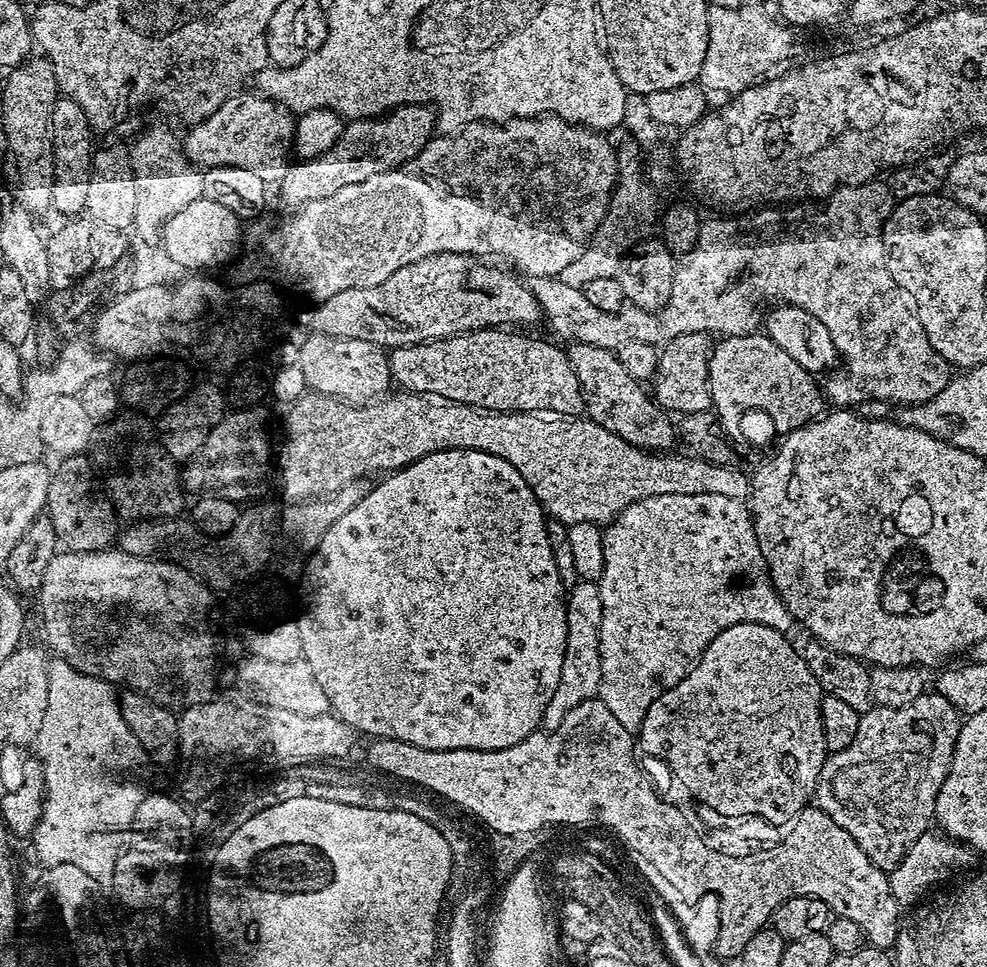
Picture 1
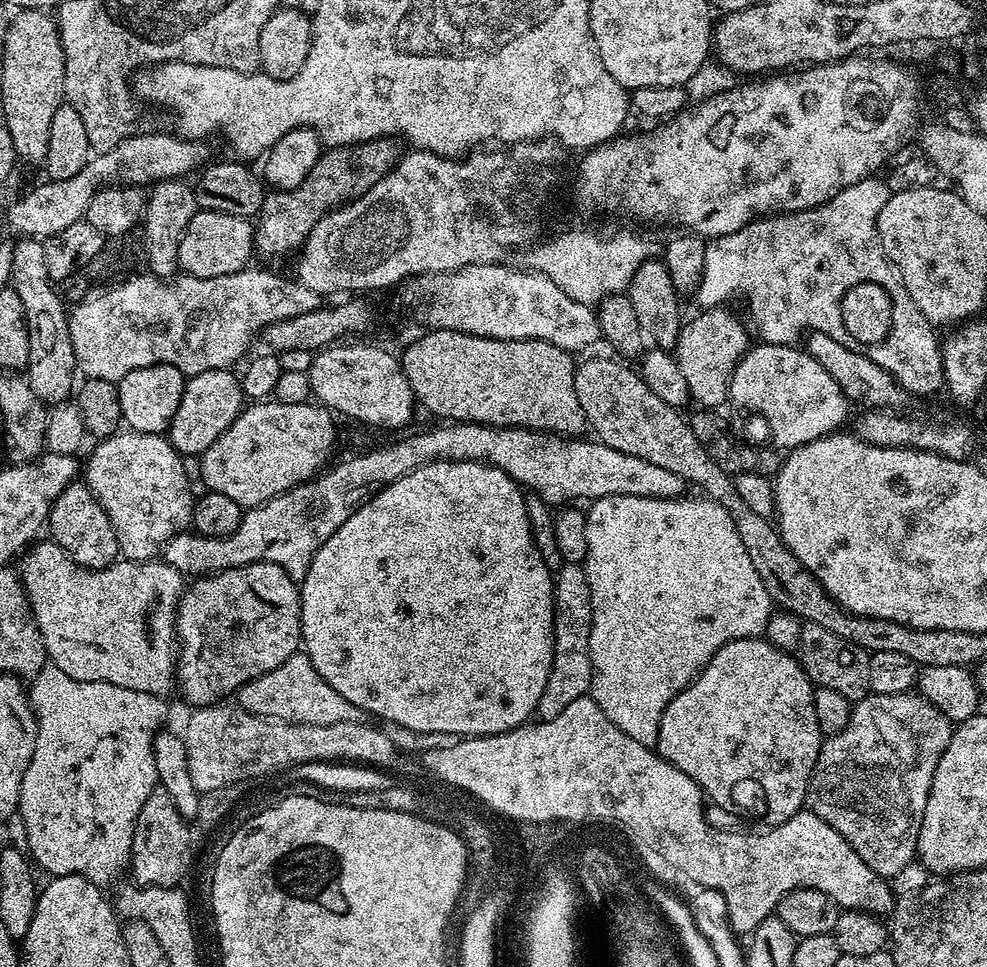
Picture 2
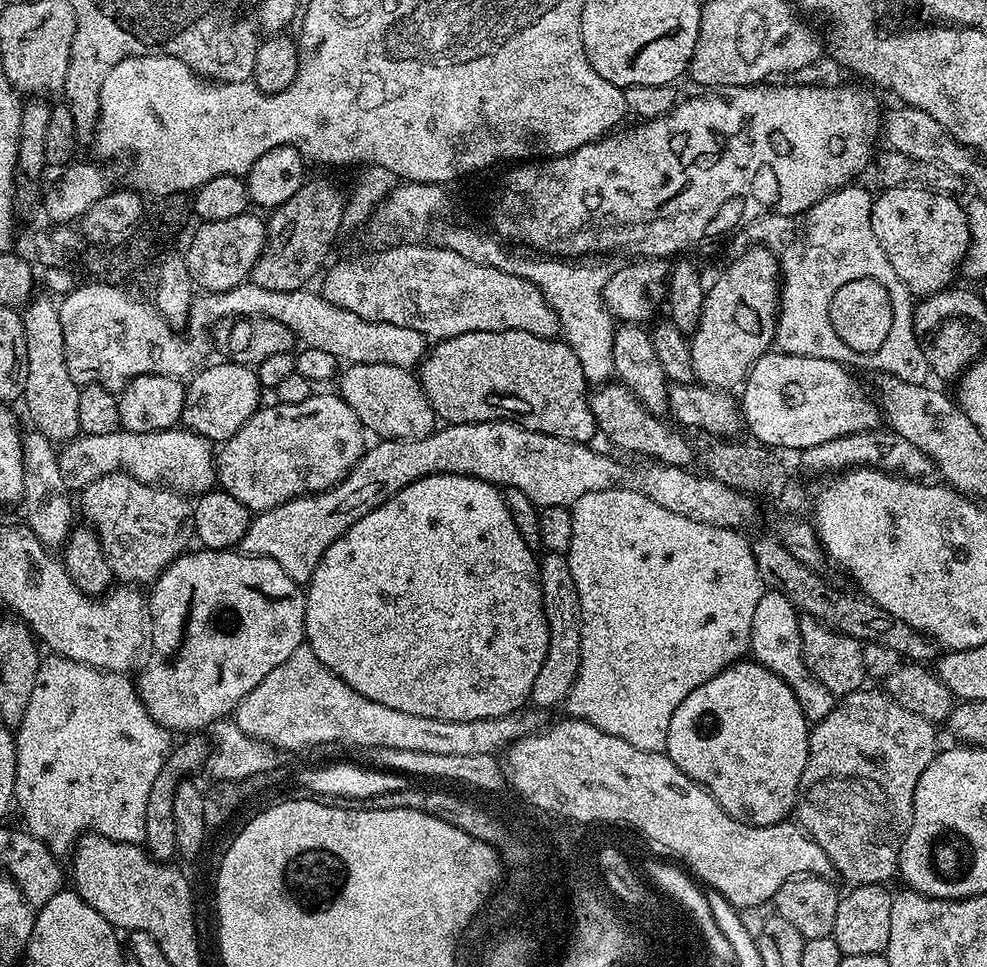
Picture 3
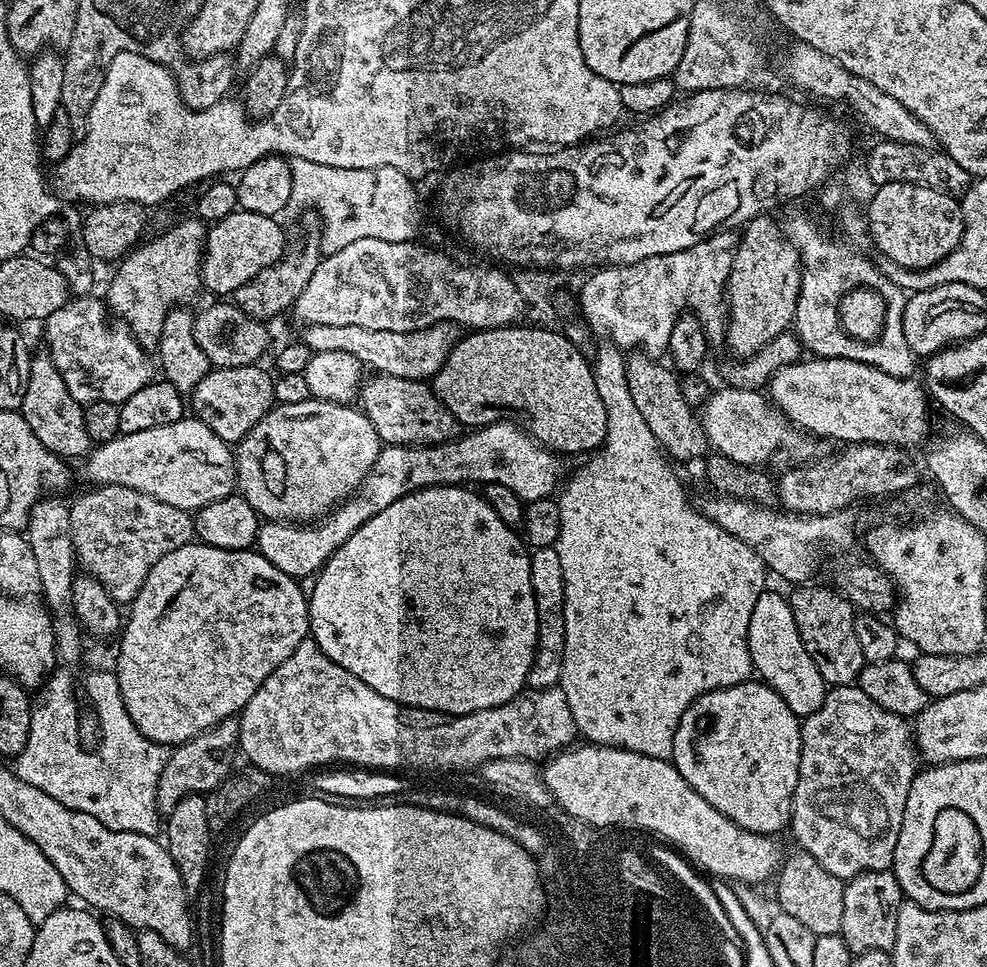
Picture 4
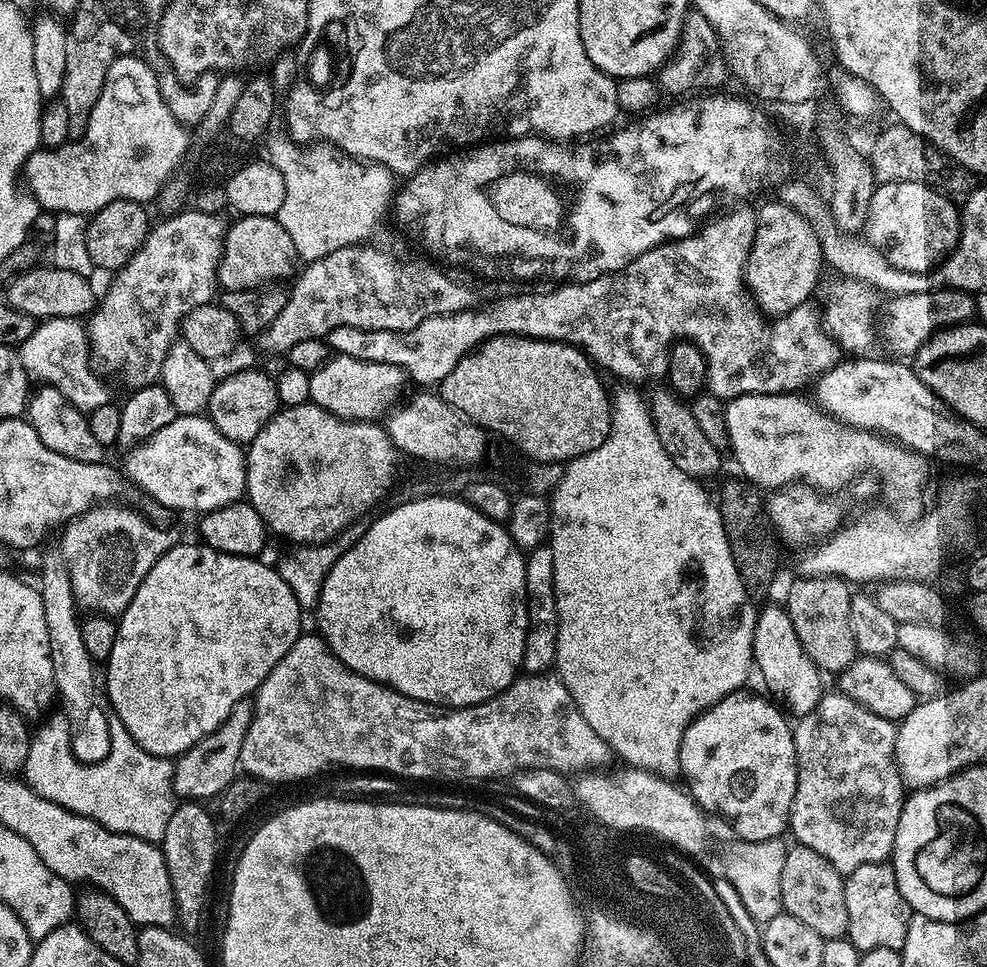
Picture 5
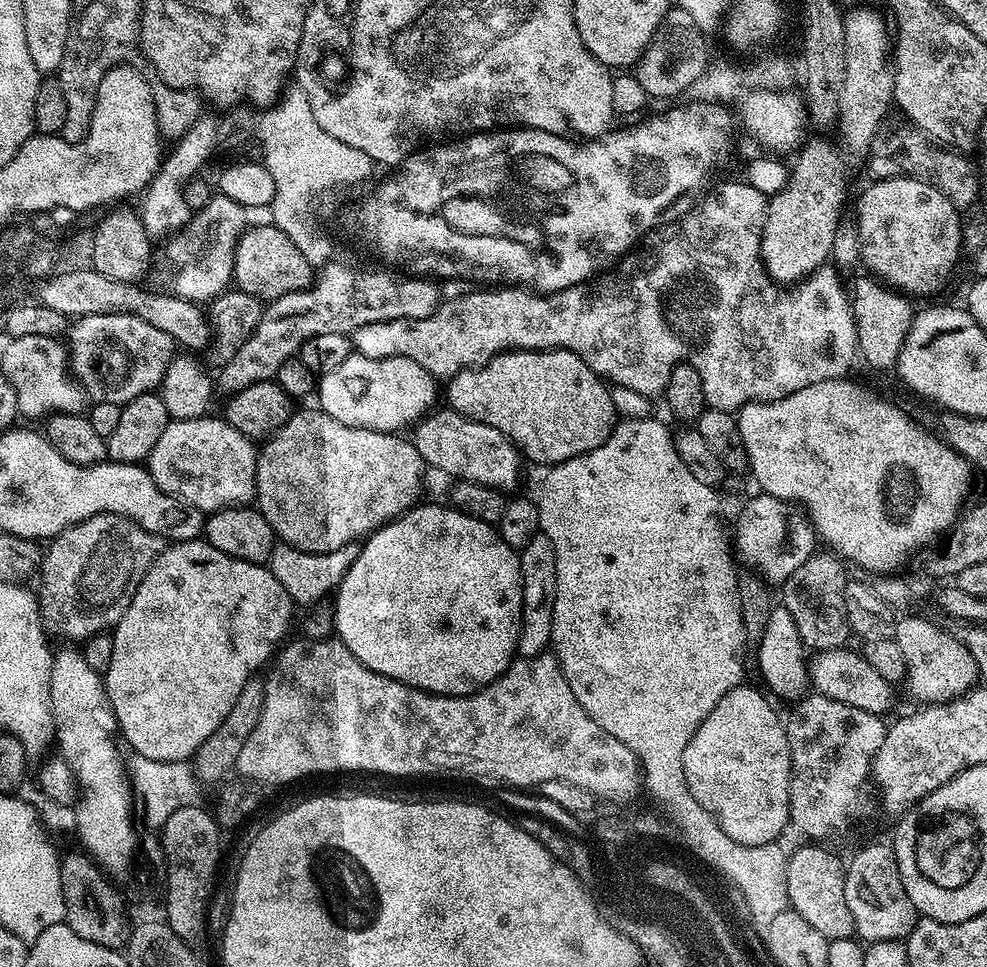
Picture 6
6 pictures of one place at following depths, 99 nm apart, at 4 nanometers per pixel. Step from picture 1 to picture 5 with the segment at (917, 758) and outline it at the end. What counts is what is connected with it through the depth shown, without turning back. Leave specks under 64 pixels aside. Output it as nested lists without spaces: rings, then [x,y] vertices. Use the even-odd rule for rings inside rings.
[[[832,690],[832,693],[821,695],[818,706],[810,710],[810,714],[799,717],[795,721],[792,729],[794,738],[794,750],[796,751],[796,789],[794,790],[794,802],[792,803],[792,819],[790,821],[790,832],[793,832],[795,843],[804,844],[810,850],[818,850],[832,866],[838,870],[840,875],[848,877],[858,866],[866,866],[870,862],[883,863],[892,855],[894,838],[898,834],[898,818],[900,812],[904,809],[906,799],[906,785],[900,779],[900,772],[896,769],[896,729],[897,725],[891,720],[882,718],[870,710],[863,708],[858,702],[854,702],[849,696],[843,696],[838,690]]]

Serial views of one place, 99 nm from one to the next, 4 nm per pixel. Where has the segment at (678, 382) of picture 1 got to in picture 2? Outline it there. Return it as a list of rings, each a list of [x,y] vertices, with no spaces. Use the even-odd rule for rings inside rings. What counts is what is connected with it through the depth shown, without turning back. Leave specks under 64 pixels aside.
[[[721,306],[697,311],[697,316],[681,327],[674,349],[682,378],[686,378],[689,397],[693,401],[697,400],[700,403],[697,405],[704,410],[716,410],[719,409],[719,404],[729,403],[728,386],[732,381],[732,371],[750,347],[749,329],[745,321],[740,321],[730,309],[731,307]]]

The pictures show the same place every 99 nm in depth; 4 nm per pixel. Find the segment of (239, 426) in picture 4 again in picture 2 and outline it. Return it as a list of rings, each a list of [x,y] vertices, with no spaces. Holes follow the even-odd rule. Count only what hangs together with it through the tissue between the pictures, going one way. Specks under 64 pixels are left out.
[[[219,368],[189,376],[182,402],[178,402],[178,411],[174,413],[174,422],[170,422],[166,433],[168,441],[176,447],[181,457],[199,458],[207,448],[214,446],[214,442],[218,442],[220,435],[240,417],[245,407],[246,397],[240,389],[240,377],[235,371]]]

